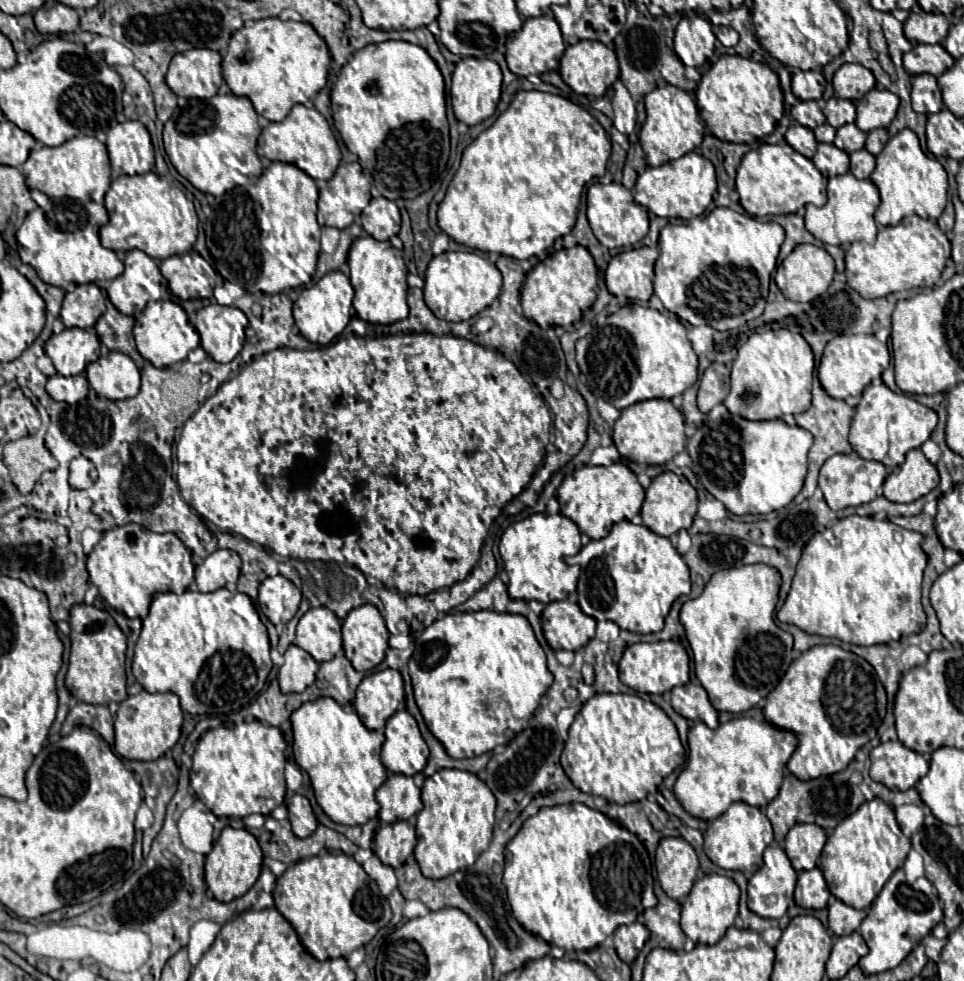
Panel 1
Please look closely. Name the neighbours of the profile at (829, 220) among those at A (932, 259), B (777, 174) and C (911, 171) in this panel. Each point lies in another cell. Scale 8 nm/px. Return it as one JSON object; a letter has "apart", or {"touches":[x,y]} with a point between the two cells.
{"A":{"touches":[864,240]},"B":{"touches":[815,204]},"C":{"touches":[879,201]}}

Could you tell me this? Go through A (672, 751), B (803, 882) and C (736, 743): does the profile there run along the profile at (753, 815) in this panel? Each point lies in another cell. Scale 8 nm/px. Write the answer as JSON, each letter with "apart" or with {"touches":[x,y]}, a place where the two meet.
{"A":"apart","B":"apart","C":{"touches":[733,802]}}

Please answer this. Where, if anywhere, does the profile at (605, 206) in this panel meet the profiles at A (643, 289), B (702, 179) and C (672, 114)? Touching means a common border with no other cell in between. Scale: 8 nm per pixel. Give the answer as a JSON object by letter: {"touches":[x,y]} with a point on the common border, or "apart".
{"A":{"touches":[633,246]},"B":{"touches":[639,204]},"C":"apart"}

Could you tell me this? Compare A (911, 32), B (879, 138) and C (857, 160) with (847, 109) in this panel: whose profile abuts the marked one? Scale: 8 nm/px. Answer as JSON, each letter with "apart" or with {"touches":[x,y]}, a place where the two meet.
{"A":"apart","B":"apart","C":"apart"}

